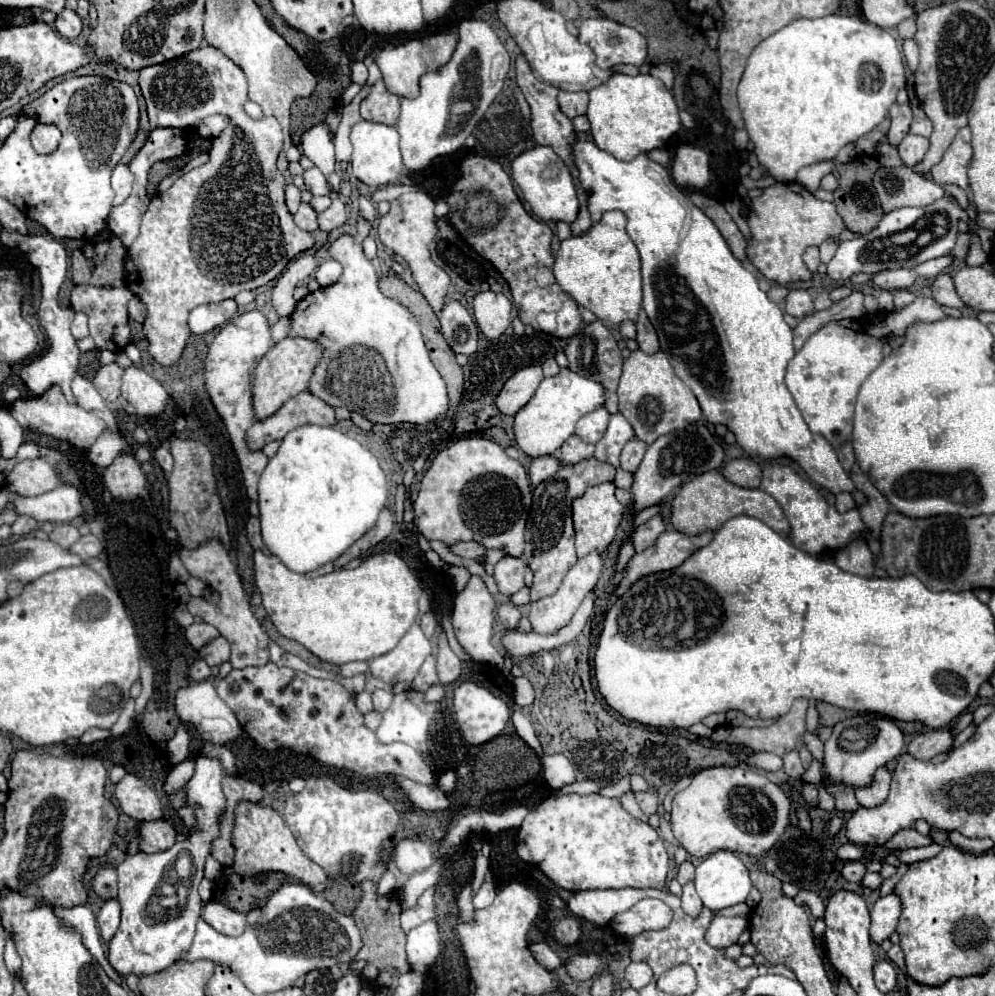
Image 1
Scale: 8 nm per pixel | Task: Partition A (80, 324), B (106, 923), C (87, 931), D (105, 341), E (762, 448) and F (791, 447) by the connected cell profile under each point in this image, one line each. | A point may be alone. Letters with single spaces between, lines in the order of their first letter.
A
B
C
D
E F

